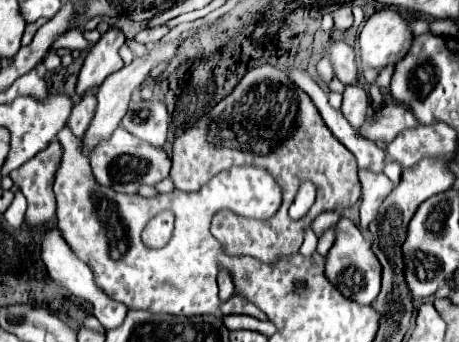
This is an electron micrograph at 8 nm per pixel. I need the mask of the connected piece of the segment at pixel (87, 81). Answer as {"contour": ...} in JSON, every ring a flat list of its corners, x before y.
{"contour":[[110,29,100,37,100,41,86,55,84,65,80,69,76,83,78,95,84,95,86,91,100,87,108,75,122,69,122,57,118,51,124,45,124,41,126,37,120,29]]}

